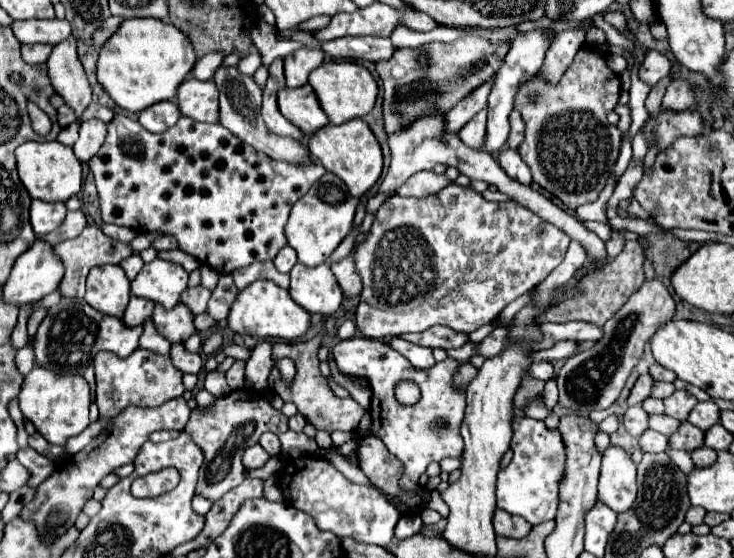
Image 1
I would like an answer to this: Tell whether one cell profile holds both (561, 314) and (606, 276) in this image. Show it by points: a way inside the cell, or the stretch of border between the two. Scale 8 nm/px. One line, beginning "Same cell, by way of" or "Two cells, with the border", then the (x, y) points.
Same cell, by way of (586, 299)

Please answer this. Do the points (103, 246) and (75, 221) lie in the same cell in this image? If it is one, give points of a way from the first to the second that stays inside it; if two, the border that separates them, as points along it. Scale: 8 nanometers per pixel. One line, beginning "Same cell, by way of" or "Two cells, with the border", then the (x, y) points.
Two cells, with the border (54, 248), (60, 242), (68, 241), (69, 239), (78, 237), (83, 232), (83, 229), (90, 222)

